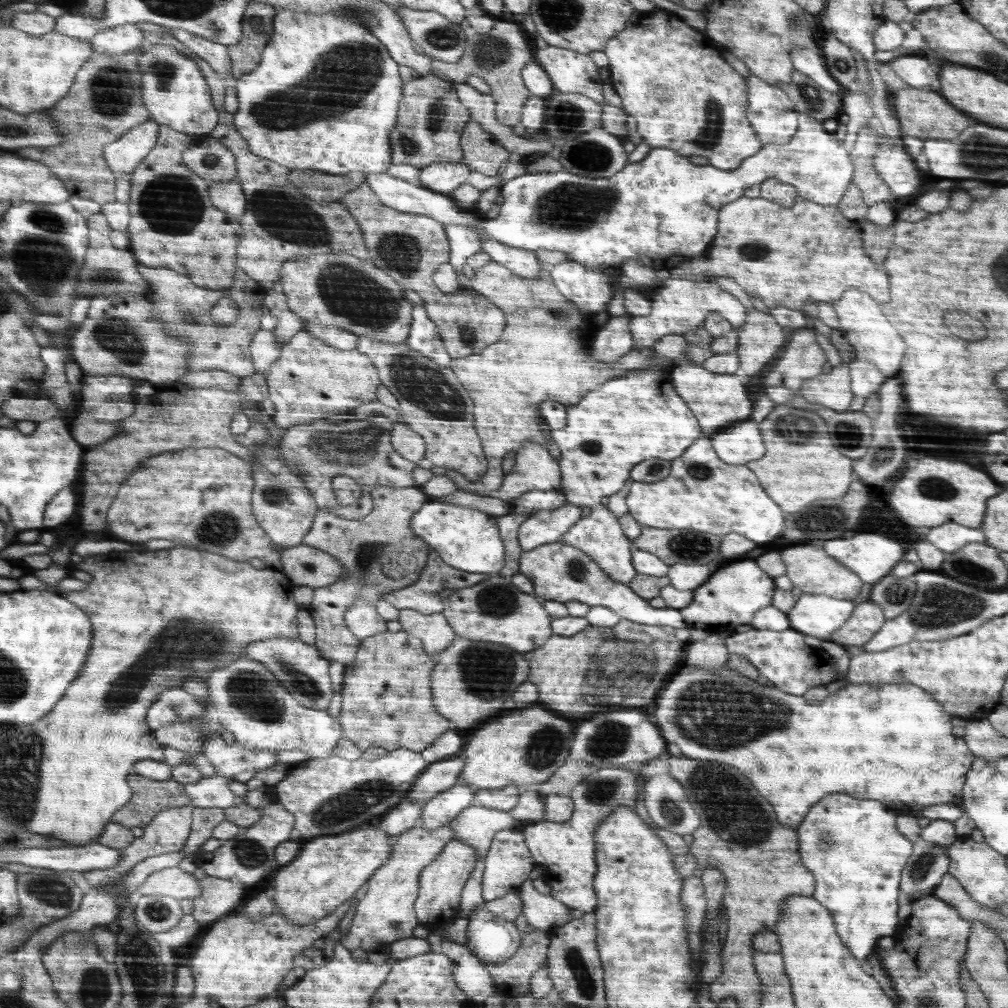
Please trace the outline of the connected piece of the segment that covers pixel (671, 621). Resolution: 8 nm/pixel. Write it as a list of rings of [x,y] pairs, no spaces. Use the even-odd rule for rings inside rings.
[[[562,541],[542,544],[541,547],[523,552],[519,560],[519,573],[532,581],[533,594],[542,601],[554,600],[564,604],[574,601],[584,602],[589,607],[606,606],[622,619],[634,620],[638,624],[674,628],[686,626],[676,608],[652,608],[645,598],[640,598],[628,585],[612,580],[587,552],[570,544],[562,544]]]

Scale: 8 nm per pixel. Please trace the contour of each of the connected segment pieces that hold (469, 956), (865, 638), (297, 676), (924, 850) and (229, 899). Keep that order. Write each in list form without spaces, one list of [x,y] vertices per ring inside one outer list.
[[[448,939],[442,941],[438,949],[456,964],[452,976],[460,992],[464,992],[479,1005],[489,996],[497,996],[496,982],[492,982],[485,965],[478,962],[478,958],[472,954],[472,949]]]
[[[864,602],[856,606],[856,610],[843,626],[829,636],[834,643],[848,646],[863,646],[884,626],[884,616],[878,604]]]
[[[275,636],[249,642],[245,650],[243,656],[260,661],[271,673],[274,673],[280,684],[288,689],[300,704],[306,708],[327,710],[334,691],[329,673],[331,661],[321,655],[317,646],[308,645],[300,641],[298,637]]]
[[[919,838],[914,842],[914,851],[901,872],[900,890],[909,900],[932,895],[949,872],[948,848],[941,848]]]
[[[206,876],[199,880],[201,893],[193,898],[194,910],[192,916],[200,924],[216,922],[234,910],[242,900],[242,888],[236,886],[233,878],[216,878]]]

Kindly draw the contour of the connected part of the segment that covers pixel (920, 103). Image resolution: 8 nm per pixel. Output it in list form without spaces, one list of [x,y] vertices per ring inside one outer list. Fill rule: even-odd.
[[[916,88],[898,90],[896,96],[894,96],[894,110],[896,110],[896,116],[900,120],[900,132],[904,136],[918,136],[922,140],[926,140],[926,138],[952,140],[964,128],[974,124],[974,120],[970,120],[964,112],[954,108],[952,103],[948,104],[940,94],[936,94],[936,92],[922,92],[922,90],[916,90]]]

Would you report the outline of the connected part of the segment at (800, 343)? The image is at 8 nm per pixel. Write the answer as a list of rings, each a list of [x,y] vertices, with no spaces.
[[[814,328],[794,329],[782,356],[771,365],[771,371],[762,380],[766,387],[785,386],[798,392],[803,380],[822,372],[826,361],[824,350],[816,342]]]

